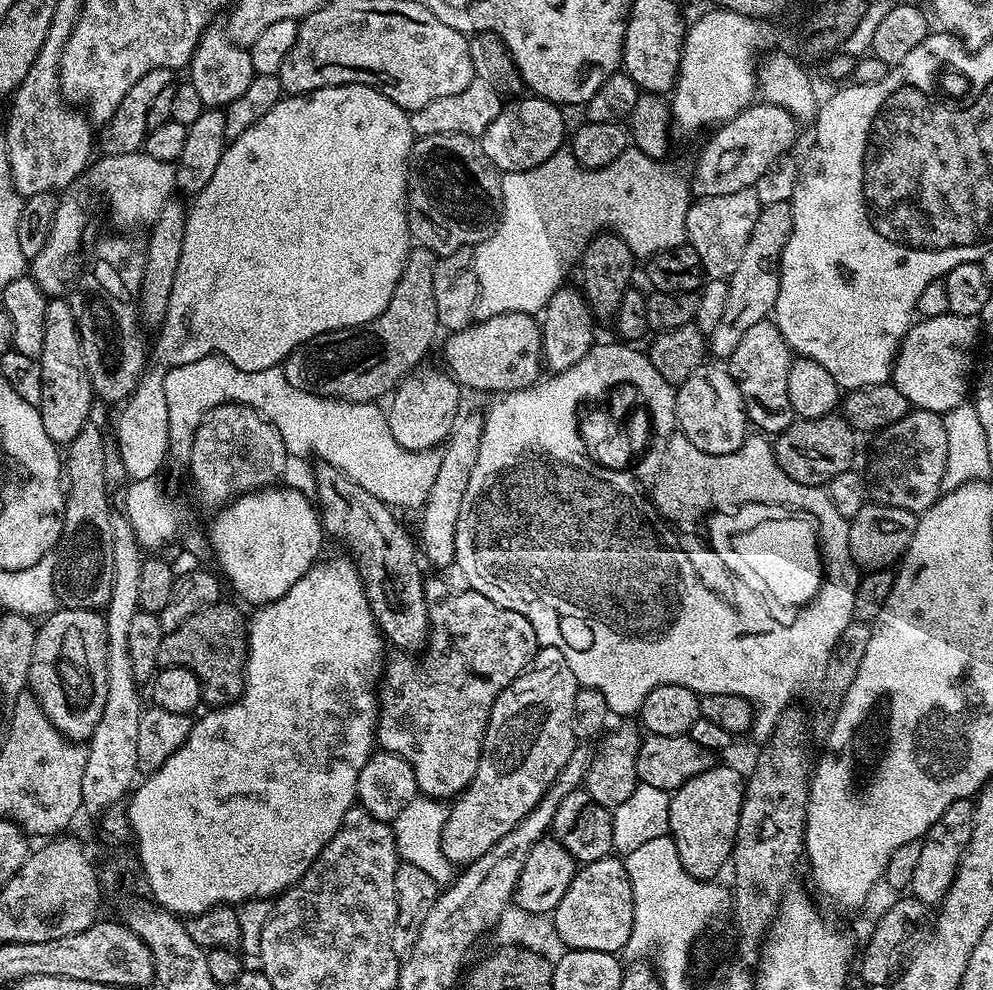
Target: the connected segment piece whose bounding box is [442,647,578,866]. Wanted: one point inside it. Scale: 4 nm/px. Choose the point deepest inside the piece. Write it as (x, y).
(530, 736)

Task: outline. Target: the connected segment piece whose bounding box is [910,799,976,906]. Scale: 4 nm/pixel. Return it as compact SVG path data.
M971 799L950 802L950 806L942 810L938 822L934 822L931 830L922 837L922 854L914 870L910 889L915 899L929 906L939 905L943 901L954 882L956 871L960 869L960 860L968 849L975 813L976 809Z

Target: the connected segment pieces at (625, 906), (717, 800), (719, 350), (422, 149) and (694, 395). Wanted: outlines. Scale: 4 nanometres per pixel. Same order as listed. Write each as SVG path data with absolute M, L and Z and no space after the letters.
M611 855L606 858L598 858L598 862L580 864L566 894L562 894L562 902L558 902L558 906L551 916L554 926L557 927L558 935L568 950L577 948L578 950L619 953L630 938L634 922L634 890L630 886L630 874L626 874L623 859Z
M717 763L702 774L690 778L671 793L668 835L676 847L676 856L686 874L699 880L717 879L720 871L732 859L732 847L738 834L740 811L744 801L745 777L736 768Z
M774 202L761 207L758 222L754 222L754 230L750 230L750 242L746 242L746 250L742 250L738 270L734 270L734 274L728 280L726 311L723 312L718 326L714 326L714 330L710 333L710 352L711 355L712 352L716 355L713 357L732 356L738 347L738 342L742 342L746 330L773 315L780 289L780 259L791 233L791 203Z
M434 134L413 139L408 155L408 182L406 207L408 235L419 247L430 250L437 258L454 254L459 248L475 249L500 225L500 212L504 208L504 191L500 185L500 169L486 158L479 139L462 134Z
M705 362L676 388L678 426L698 450L706 454L730 454L738 450L750 435L744 395L738 390L731 372L720 362Z

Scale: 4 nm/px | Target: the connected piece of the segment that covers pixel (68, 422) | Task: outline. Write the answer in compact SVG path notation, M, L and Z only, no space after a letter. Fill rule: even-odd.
M49 299L39 361L42 370L42 402L38 407L42 426L46 426L46 434L50 434L57 446L66 446L71 440L78 438L78 430L82 430L89 423L94 401L90 374L82 358L80 335L67 299Z

